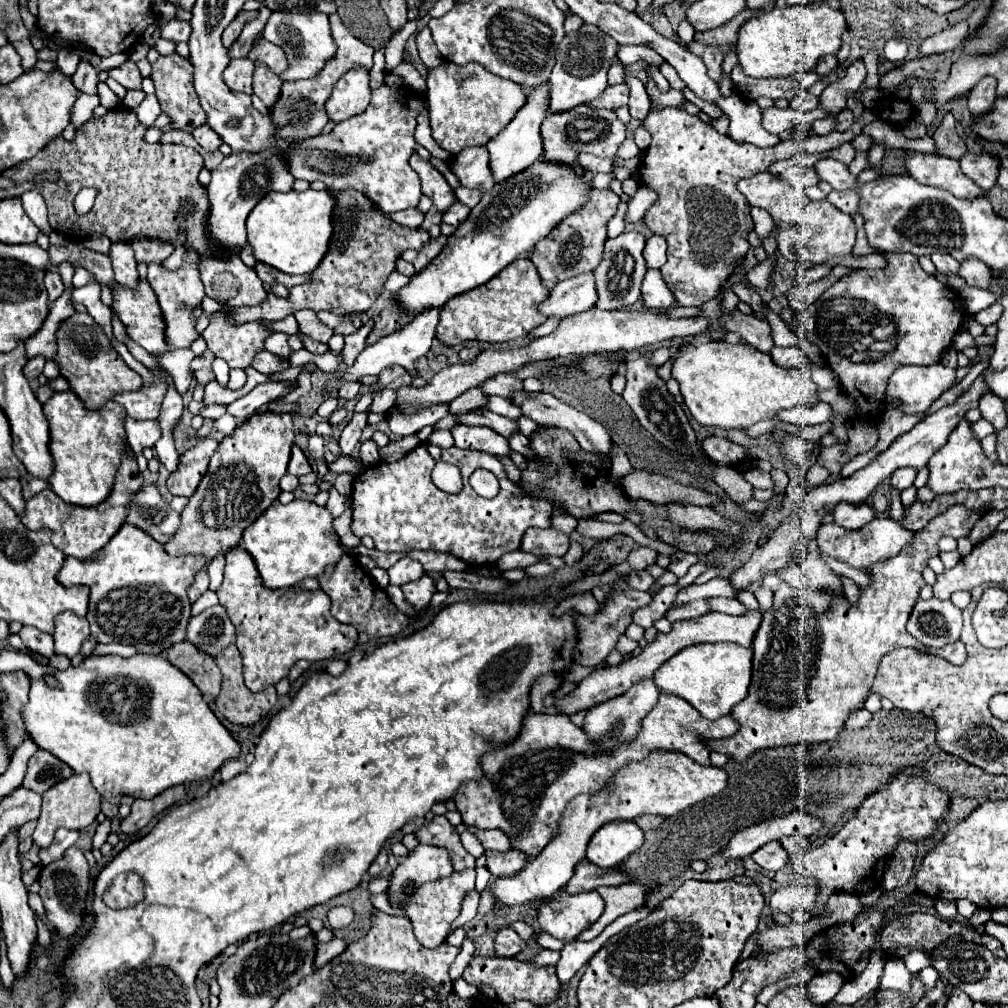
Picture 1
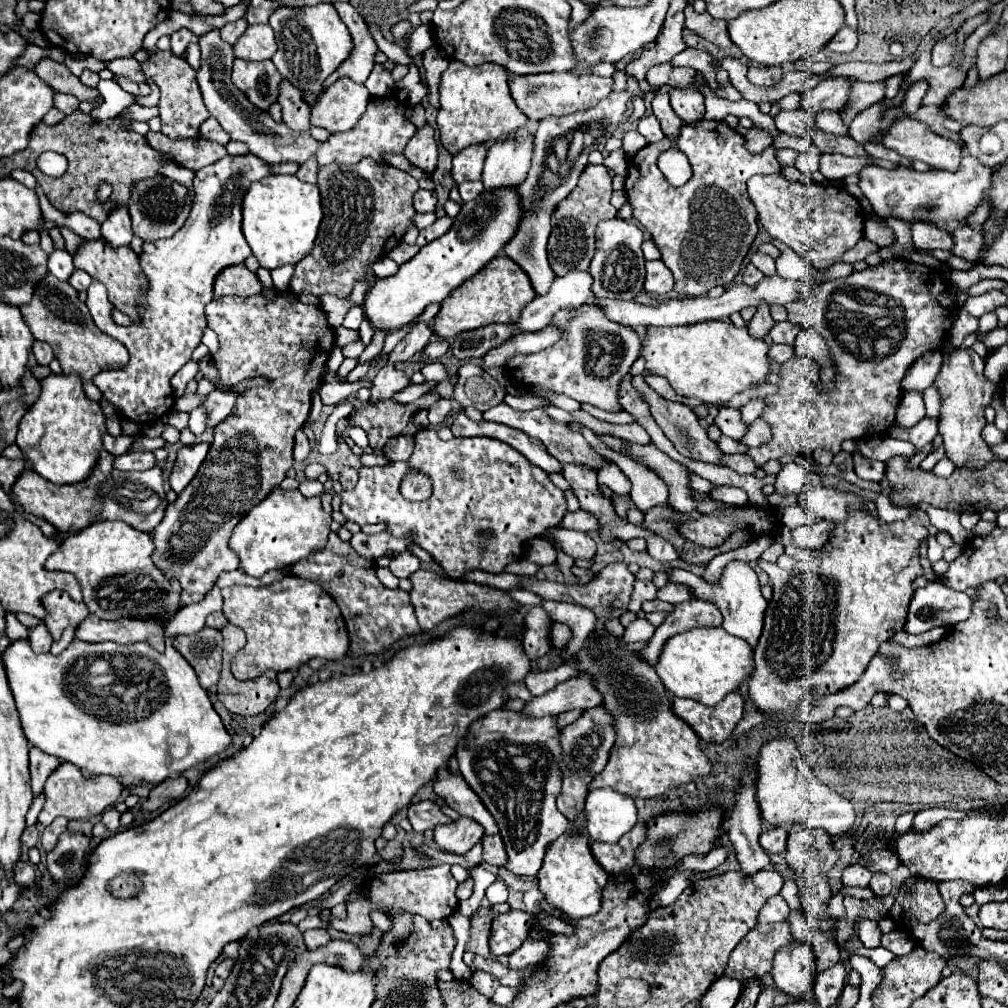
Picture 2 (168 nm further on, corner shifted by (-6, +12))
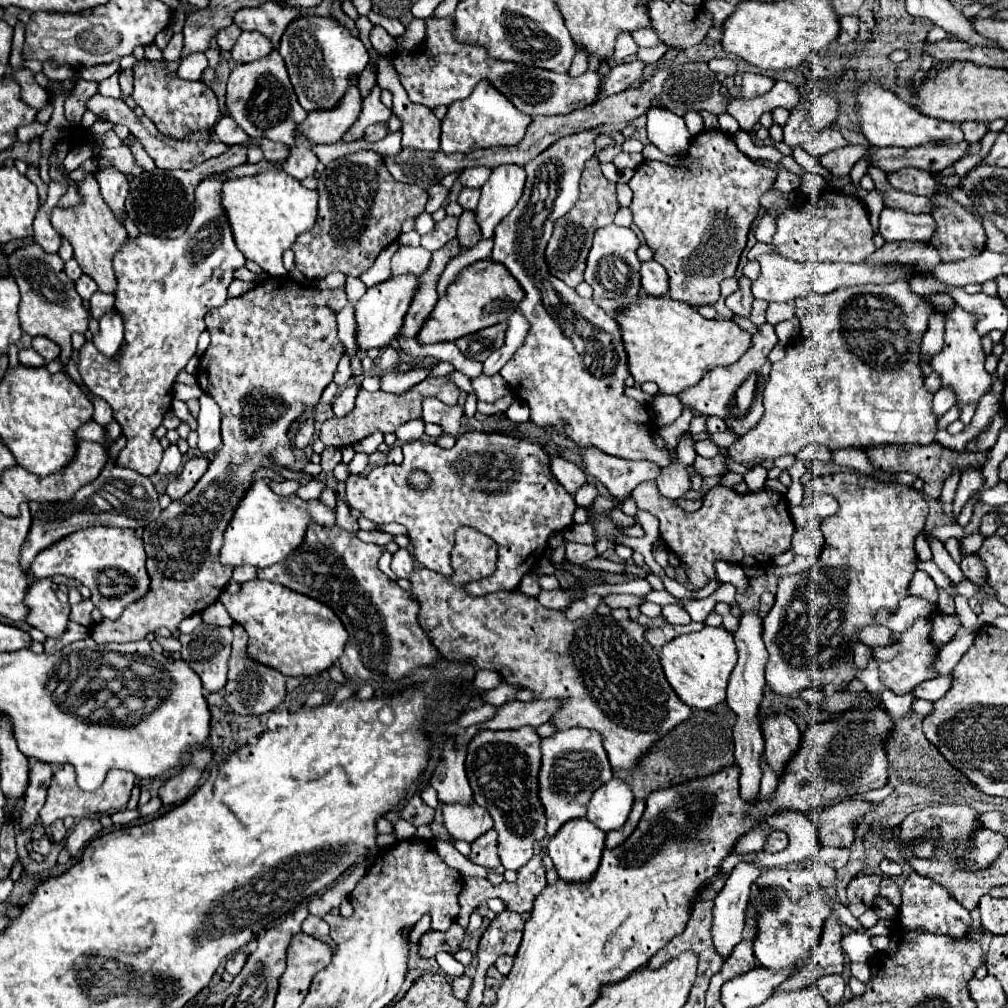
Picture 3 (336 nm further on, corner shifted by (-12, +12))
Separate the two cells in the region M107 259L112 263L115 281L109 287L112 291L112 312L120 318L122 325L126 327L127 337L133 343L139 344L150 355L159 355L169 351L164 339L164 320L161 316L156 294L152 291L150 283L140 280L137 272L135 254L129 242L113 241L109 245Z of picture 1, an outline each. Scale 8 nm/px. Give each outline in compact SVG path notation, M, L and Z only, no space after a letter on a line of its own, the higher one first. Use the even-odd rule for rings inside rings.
M113 241L109 245L107 259L112 263L112 270L115 281L119 284L133 287L139 281L135 254L129 242Z
M139 279L136 285L129 287L114 281L109 288L112 291L112 312L126 327L127 337L130 337L133 343L139 344L150 355L159 355L169 351L168 344L164 339L164 320L150 283Z

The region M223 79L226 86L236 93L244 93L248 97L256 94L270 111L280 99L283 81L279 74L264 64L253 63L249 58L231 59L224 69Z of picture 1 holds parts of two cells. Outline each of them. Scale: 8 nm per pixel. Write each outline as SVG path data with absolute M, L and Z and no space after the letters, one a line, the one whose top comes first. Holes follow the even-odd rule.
M249 58L231 59L223 72L224 82L230 90L236 93L244 93L244 95L250 97L254 94L253 72L255 69L255 63L250 61Z
M255 63L256 69L253 72L253 91L268 110L272 111L276 102L280 99L281 86L283 81L279 74L266 68L264 64Z

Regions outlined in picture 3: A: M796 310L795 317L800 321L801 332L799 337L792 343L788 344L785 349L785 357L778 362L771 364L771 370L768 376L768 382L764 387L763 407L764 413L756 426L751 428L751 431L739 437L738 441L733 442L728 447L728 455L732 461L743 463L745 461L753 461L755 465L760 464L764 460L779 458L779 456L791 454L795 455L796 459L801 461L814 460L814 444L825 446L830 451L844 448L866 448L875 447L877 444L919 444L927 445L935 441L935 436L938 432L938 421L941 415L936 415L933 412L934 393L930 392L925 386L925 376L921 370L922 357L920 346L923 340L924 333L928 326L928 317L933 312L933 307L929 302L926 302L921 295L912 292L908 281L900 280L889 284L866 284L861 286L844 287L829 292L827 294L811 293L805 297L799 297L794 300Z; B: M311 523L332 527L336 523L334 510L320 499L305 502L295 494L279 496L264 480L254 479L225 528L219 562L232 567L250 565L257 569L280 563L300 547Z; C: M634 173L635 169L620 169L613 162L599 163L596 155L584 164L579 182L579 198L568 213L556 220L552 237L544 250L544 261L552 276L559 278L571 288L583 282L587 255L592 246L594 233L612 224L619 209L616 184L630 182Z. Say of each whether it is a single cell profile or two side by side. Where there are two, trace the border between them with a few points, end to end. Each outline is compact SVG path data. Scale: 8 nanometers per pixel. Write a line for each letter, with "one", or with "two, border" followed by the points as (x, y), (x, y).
A: one
B: one
C: two, border (599, 163), (601, 173), (615, 184)

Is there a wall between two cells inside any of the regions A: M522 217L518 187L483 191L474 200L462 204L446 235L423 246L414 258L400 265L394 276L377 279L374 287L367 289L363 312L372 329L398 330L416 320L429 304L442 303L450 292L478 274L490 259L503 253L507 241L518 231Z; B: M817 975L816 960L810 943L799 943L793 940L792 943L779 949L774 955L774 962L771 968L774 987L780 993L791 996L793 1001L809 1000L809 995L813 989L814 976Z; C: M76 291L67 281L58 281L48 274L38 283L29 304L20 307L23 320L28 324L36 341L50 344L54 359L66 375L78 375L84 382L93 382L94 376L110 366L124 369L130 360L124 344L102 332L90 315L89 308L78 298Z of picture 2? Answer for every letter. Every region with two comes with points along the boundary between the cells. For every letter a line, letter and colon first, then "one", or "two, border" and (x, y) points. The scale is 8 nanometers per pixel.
A: one
B: one
C: one

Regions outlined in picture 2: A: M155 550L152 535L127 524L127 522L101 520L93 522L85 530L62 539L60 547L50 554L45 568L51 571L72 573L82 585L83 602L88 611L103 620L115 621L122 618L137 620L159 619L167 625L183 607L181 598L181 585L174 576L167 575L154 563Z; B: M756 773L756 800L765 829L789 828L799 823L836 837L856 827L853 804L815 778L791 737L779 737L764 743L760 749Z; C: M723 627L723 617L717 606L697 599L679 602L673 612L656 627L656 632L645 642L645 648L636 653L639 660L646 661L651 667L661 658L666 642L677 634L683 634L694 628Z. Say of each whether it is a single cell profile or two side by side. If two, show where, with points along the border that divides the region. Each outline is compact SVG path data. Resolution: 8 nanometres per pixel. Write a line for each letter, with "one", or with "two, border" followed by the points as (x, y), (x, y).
A: one
B: one
C: one

